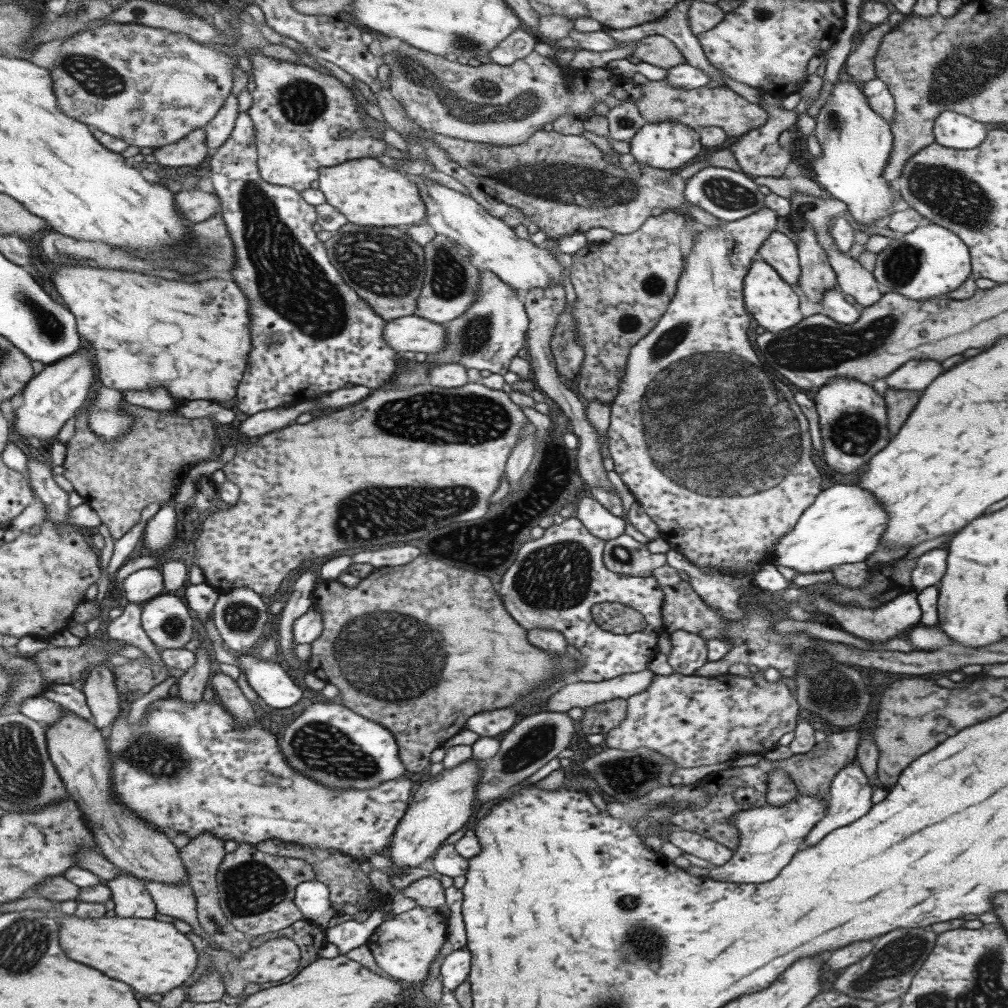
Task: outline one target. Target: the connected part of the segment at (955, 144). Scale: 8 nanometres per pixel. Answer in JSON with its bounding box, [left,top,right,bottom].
[932,110,987,150]

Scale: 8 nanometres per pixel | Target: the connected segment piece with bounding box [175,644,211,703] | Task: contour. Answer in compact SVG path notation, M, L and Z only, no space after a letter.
M203 644L199 645L194 652L195 664L189 670L183 673L183 676L175 680L178 688L177 698L188 703L198 703L202 699L202 694L209 678L209 658L207 650L203 648Z

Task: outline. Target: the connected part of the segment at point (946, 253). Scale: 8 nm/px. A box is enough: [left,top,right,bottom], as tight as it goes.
[872,223,971,300]

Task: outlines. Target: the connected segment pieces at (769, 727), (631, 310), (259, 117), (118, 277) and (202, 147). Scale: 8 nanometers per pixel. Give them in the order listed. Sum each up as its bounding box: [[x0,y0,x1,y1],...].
[[603,673,802,768],[569,210,683,404],[246,51,389,193],[51,265,251,407],[152,129,206,166]]

